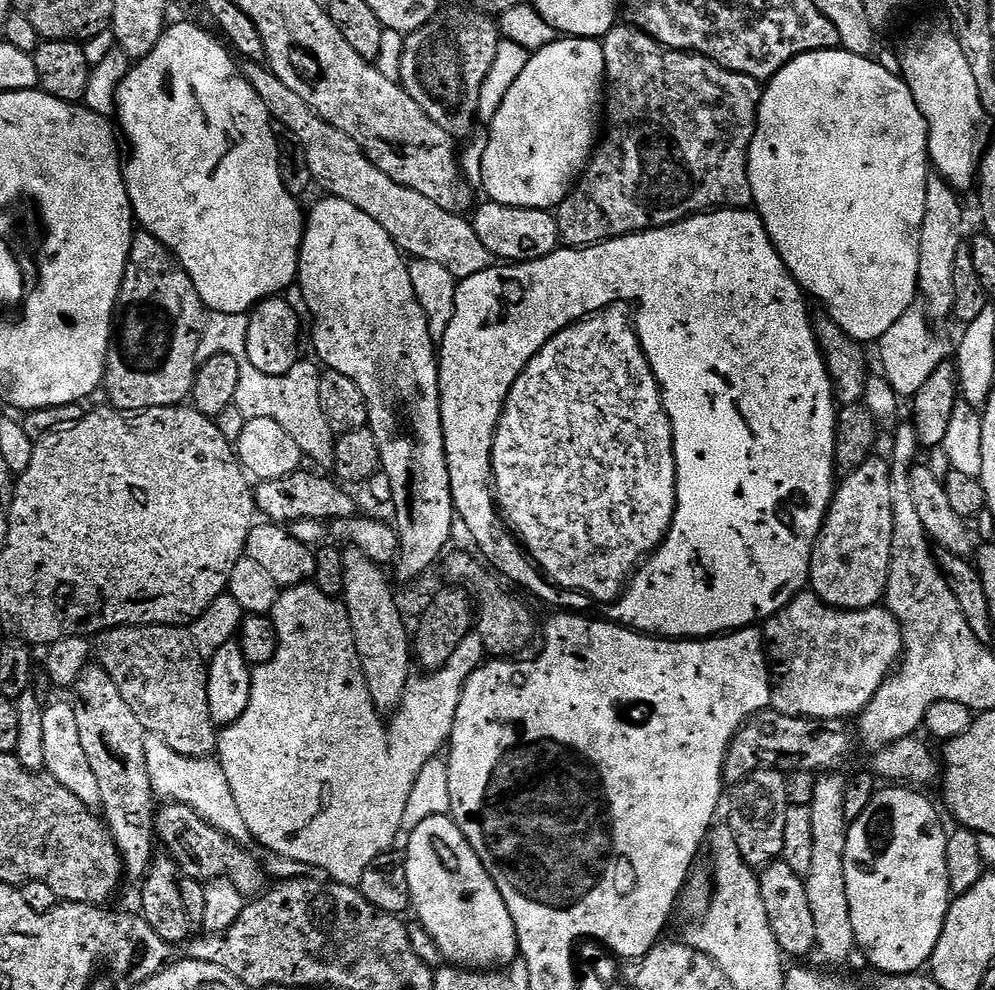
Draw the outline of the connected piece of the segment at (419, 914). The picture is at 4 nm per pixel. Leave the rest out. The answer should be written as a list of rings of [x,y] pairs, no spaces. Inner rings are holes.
[[[435,815],[431,818],[426,818],[418,829],[409,833],[407,837],[408,846],[404,850],[404,865],[407,870],[407,881],[410,885],[411,894],[411,909],[416,912],[415,917],[427,931],[430,938],[437,944],[438,950],[441,952],[443,959],[449,965],[459,966],[465,970],[496,970],[503,966],[511,965],[512,961],[517,959],[518,945],[516,942],[516,927],[510,918],[510,910],[506,910],[506,902],[502,902],[502,894],[498,894],[498,886],[494,886],[494,882],[490,878],[490,874],[482,866],[482,862],[478,858],[478,854],[474,854],[474,850],[470,846],[470,842],[466,842],[466,838],[462,834],[462,830],[457,826],[451,815]]]

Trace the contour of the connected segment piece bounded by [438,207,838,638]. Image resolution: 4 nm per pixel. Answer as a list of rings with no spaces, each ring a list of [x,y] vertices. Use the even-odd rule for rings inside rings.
[[[722,207],[711,212],[701,212],[700,215],[690,216],[686,220],[679,220],[669,228],[652,228],[649,232],[635,232],[629,236],[603,240],[600,244],[592,244],[588,248],[561,246],[546,258],[512,262],[507,266],[493,266],[457,283],[454,318],[450,318],[450,326],[446,326],[446,334],[438,341],[438,363],[446,470],[450,470],[450,494],[459,523],[461,525],[464,523],[469,538],[480,547],[479,555],[509,585],[517,584],[512,586],[533,592],[538,599],[553,604],[556,610],[580,614],[587,609],[584,607],[590,604],[589,597],[582,592],[571,592],[568,588],[552,583],[536,567],[532,557],[524,551],[519,539],[507,527],[501,526],[500,529],[496,529],[498,505],[492,478],[492,451],[496,427],[501,414],[504,413],[504,403],[508,400],[510,390],[516,379],[524,373],[528,363],[540,353],[542,346],[546,346],[546,342],[554,339],[563,328],[571,328],[573,324],[593,315],[597,310],[604,310],[624,302],[620,300],[636,300],[636,312],[634,311],[636,337],[640,339],[642,350],[650,362],[656,381],[660,384],[660,397],[664,400],[664,409],[670,418],[672,449],[676,459],[676,513],[670,530],[659,548],[637,567],[634,575],[627,581],[620,599],[607,605],[607,619],[631,628],[634,632],[651,634],[657,638],[711,638],[734,632],[738,628],[750,628],[761,622],[767,622],[771,616],[781,612],[794,597],[805,591],[809,583],[812,552],[816,549],[816,542],[820,538],[820,531],[824,528],[828,510],[832,506],[832,497],[836,495],[838,487],[836,466],[838,401],[832,375],[828,372],[828,363],[820,353],[820,343],[817,342],[816,332],[812,328],[813,317],[808,316],[809,297],[782,262],[778,250],[768,236],[764,220],[755,210]]]

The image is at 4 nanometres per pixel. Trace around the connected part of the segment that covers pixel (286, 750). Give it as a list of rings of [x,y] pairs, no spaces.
[[[305,582],[296,588],[286,588],[279,593],[275,608],[270,613],[274,626],[278,630],[280,645],[274,658],[265,664],[257,664],[252,668],[252,689],[250,702],[238,718],[238,722],[221,727],[216,742],[216,752],[222,770],[226,774],[226,782],[230,782],[230,794],[234,794],[234,802],[238,802],[238,810],[242,810],[242,819],[250,830],[252,840],[260,843],[271,855],[290,858],[290,862],[302,862],[306,866],[314,866],[326,870],[329,881],[345,884],[351,888],[359,886],[362,874],[366,874],[366,866],[374,862],[383,852],[393,851],[396,836],[401,835],[402,813],[406,810],[406,798],[410,798],[410,790],[414,790],[414,782],[422,766],[426,762],[437,759],[445,751],[452,739],[454,718],[458,714],[458,702],[462,698],[464,683],[474,674],[474,670],[485,663],[486,653],[482,638],[471,634],[462,639],[461,644],[449,661],[431,674],[421,675],[421,680],[409,679],[408,688],[400,699],[400,707],[391,717],[392,729],[384,725],[385,717],[374,706],[370,698],[370,690],[366,686],[366,678],[362,674],[362,662],[358,658],[358,650],[354,646],[352,627],[346,623],[344,605],[339,599],[322,594],[315,583]]]

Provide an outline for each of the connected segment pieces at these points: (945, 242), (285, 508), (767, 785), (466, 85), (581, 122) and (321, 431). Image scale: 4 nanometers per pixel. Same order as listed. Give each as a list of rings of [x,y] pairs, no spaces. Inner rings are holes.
[[[940,174],[928,177],[926,188],[926,218],[920,231],[920,258],[918,260],[918,289],[926,311],[933,321],[949,319],[954,306],[954,266],[958,250],[965,247],[964,208],[960,205],[961,193],[952,188]],[[928,303],[928,304],[927,304]]]
[[[301,470],[286,478],[259,481],[254,488],[256,511],[265,521],[285,526],[297,524],[299,520],[343,522],[357,515],[356,504],[347,491],[351,492],[347,487],[337,483],[335,479],[327,480],[316,472]]]
[[[760,768],[750,778],[731,789],[732,805],[728,808],[726,826],[738,842],[742,858],[753,870],[763,870],[784,854],[786,814],[790,807],[786,798],[786,775],[776,768]]]
[[[449,8],[449,12],[437,11],[436,17],[426,22],[426,26],[405,35],[399,83],[442,130],[461,138],[477,127],[479,94],[502,37],[493,17],[467,8]]]
[[[557,38],[545,48],[540,48],[537,52],[531,53],[526,68],[522,74],[518,75],[516,81],[510,86],[509,93],[502,100],[497,114],[494,115],[490,127],[487,129],[488,145],[486,154],[482,154],[482,182],[484,183],[482,192],[488,196],[487,199],[494,204],[505,204],[506,206],[518,206],[519,208],[546,208],[555,209],[572,191],[574,185],[584,175],[584,170],[588,166],[588,161],[594,155],[594,149],[598,144],[598,133],[602,128],[602,109],[606,104],[606,58],[604,57],[604,46],[596,38]]]
[[[246,358],[241,359],[238,394],[236,395],[234,407],[242,410],[245,420],[253,420],[259,416],[262,418],[274,418],[274,422],[278,422],[278,426],[282,426],[282,430],[286,430],[286,434],[290,434],[290,438],[294,438],[294,442],[298,442],[301,453],[307,459],[309,456],[314,463],[328,466],[331,465],[334,458],[338,436],[337,433],[333,432],[330,422],[326,422],[326,414],[322,414],[322,402],[318,402],[321,369],[315,363],[313,363],[314,365],[304,363],[298,362],[289,372],[281,376],[271,376],[270,374],[262,374],[262,370],[255,368]]]

